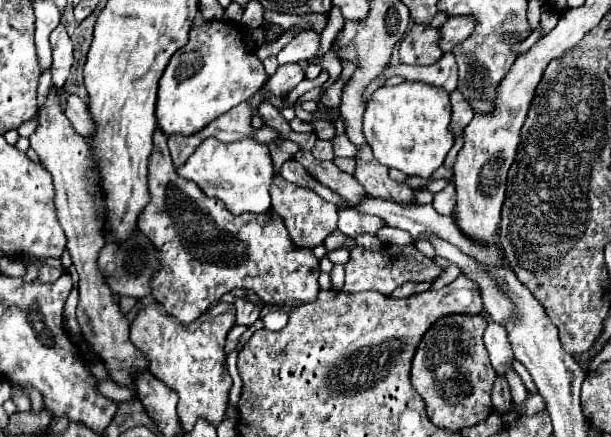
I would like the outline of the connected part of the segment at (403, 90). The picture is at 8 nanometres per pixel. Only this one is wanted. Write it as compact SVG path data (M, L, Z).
M424 82L382 86L366 100L364 136L380 164L402 170L408 176L428 178L442 166L454 144L454 138L448 132L450 114L450 98L442 88L428 86Z

